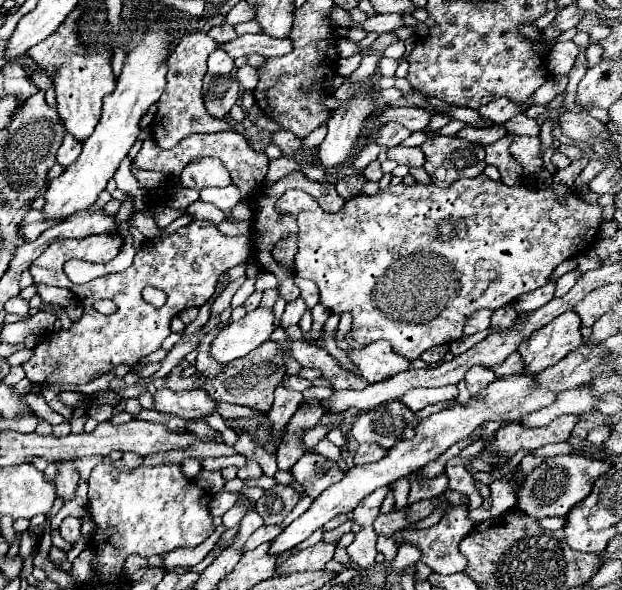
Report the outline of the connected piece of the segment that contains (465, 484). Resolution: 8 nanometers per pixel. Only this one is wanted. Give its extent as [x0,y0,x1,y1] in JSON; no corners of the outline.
[446,456,482,508]

